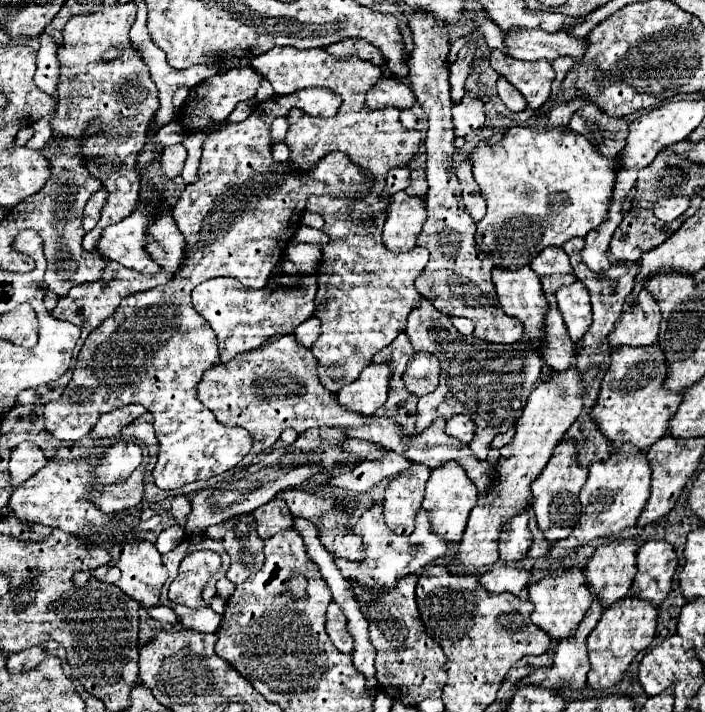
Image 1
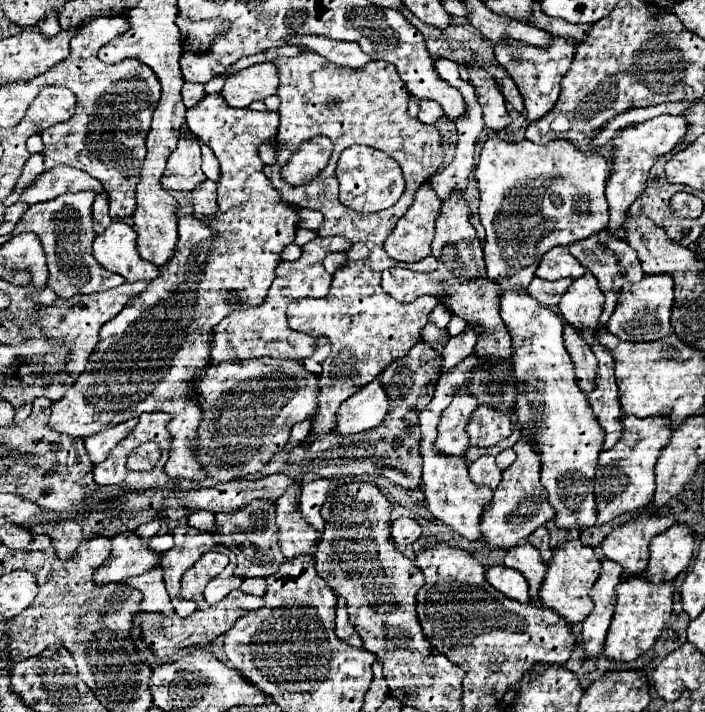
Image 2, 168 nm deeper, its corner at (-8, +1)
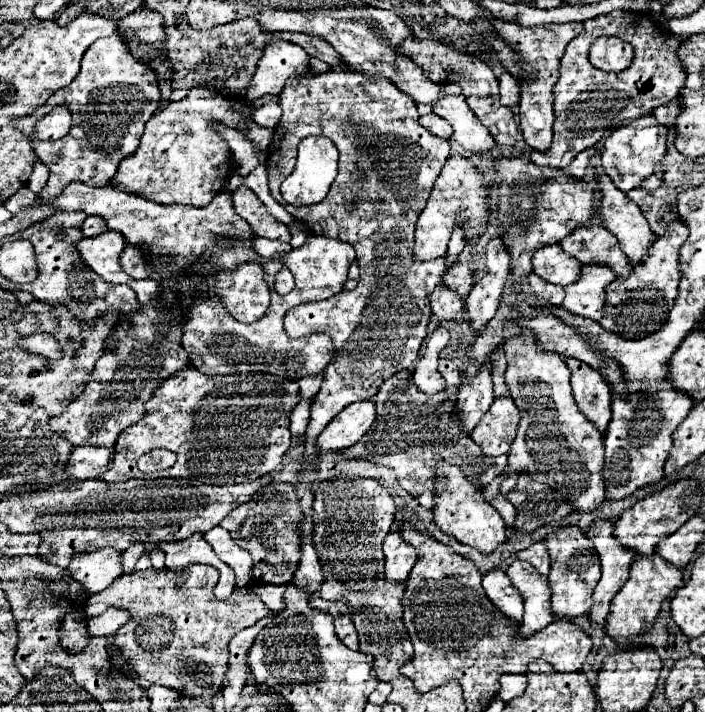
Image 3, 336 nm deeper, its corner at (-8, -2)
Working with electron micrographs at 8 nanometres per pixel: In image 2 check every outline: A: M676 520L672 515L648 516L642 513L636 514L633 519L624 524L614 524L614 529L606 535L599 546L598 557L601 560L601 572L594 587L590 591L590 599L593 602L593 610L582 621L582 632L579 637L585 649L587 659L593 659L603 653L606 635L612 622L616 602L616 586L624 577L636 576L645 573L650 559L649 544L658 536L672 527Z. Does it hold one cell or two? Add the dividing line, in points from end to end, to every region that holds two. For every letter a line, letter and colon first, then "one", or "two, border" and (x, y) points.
A: two, border (599, 552), (615, 561), (623, 569), (624, 576)

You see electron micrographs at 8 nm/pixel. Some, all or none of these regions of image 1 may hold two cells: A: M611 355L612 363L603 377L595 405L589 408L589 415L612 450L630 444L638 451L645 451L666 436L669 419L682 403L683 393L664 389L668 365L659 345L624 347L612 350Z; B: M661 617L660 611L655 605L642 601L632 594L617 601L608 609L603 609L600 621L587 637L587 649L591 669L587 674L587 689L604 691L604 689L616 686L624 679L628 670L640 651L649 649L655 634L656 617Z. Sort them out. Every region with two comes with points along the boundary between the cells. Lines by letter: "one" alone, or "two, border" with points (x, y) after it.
A: one
B: one

